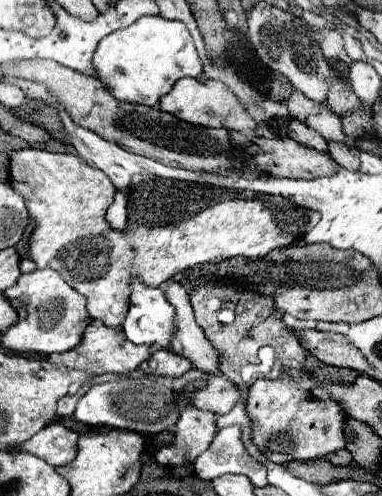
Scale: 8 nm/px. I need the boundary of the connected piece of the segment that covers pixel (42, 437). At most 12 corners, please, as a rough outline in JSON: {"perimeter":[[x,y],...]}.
{"perimeter":[[54,422],[20,450],[66,466],[78,454],[78,434]]}

